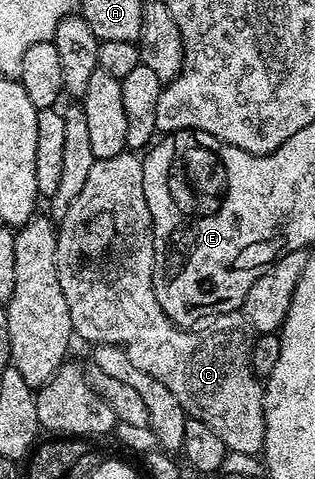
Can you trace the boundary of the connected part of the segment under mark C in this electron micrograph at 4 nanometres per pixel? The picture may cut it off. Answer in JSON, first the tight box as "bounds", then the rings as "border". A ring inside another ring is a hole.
{"bounds":[57,151,265,454],"border":[[[133,151],[120,153],[111,159],[94,160],[91,175],[87,175],[87,183],[83,183],[83,191],[79,191],[79,199],[75,199],[75,203],[71,203],[67,215],[59,223],[57,229],[59,287],[63,287],[63,299],[67,299],[67,311],[71,311],[73,332],[78,338],[81,336],[85,341],[93,341],[94,346],[118,345],[120,349],[127,351],[127,359],[131,359],[131,363],[135,363],[135,367],[139,367],[139,371],[147,371],[147,375],[151,375],[151,379],[159,379],[159,383],[163,383],[163,387],[167,387],[167,391],[171,391],[175,395],[175,399],[179,399],[186,415],[195,420],[201,420],[218,430],[228,452],[260,454],[265,447],[265,390],[262,378],[253,372],[254,338],[249,337],[250,330],[247,328],[246,322],[241,319],[238,321],[233,321],[237,319],[221,319],[218,320],[221,322],[214,329],[198,328],[194,331],[192,328],[176,325],[165,314],[163,307],[159,307],[159,299],[153,290],[153,220],[151,211],[147,207],[147,195],[143,195],[141,163],[142,158]]]}

